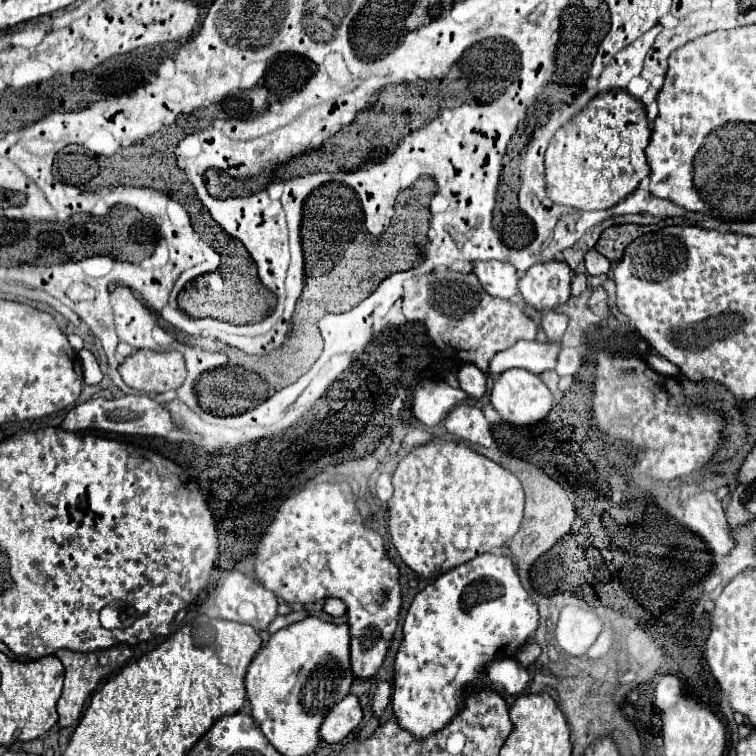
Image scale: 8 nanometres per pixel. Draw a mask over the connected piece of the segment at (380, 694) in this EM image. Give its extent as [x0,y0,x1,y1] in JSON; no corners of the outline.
[371,682,391,718]

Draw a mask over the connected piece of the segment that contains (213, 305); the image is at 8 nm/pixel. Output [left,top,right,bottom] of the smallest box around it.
[179,242,261,324]

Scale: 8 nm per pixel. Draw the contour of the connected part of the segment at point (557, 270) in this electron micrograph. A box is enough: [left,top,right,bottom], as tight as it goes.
[519,262,573,312]

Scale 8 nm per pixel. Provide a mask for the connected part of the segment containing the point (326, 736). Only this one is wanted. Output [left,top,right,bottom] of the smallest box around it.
[321,696,363,744]

